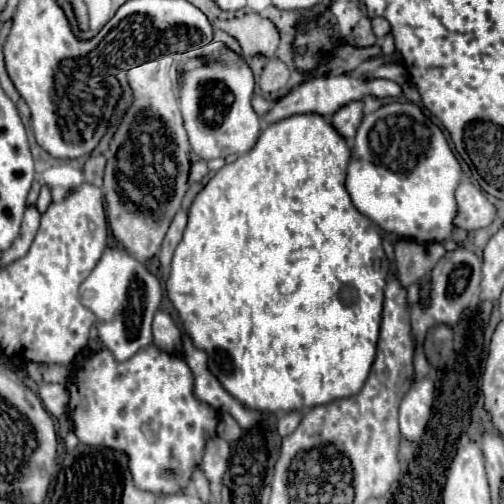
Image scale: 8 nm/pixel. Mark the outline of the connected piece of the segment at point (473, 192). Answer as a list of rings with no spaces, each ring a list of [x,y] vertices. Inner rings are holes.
[[[462,182],[458,186],[456,202],[458,202],[458,216],[454,222],[458,228],[464,228],[468,232],[480,230],[490,226],[496,218],[494,204],[472,182]]]

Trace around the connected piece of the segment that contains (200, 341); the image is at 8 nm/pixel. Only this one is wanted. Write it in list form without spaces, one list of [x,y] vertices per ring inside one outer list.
[[[294,114],[280,122],[268,124],[254,148],[234,162],[220,168],[208,184],[196,194],[188,210],[188,226],[180,244],[176,246],[172,270],[166,280],[168,296],[184,322],[184,330],[190,334],[196,348],[208,352],[208,368],[220,380],[220,384],[244,406],[262,412],[292,412],[306,410],[318,404],[328,404],[338,398],[348,398],[360,392],[364,386],[378,344],[380,332],[380,314],[384,302],[384,286],[388,278],[388,262],[382,248],[382,238],[378,226],[362,216],[346,192],[346,168],[350,162],[352,150],[348,140],[338,134],[338,130],[320,114]]]

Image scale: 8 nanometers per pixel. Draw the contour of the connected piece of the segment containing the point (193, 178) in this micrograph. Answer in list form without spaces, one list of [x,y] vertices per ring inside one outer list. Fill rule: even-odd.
[[[196,160],[190,168],[190,182],[200,182],[204,176],[208,174],[208,168],[206,168],[206,162],[204,160]]]

